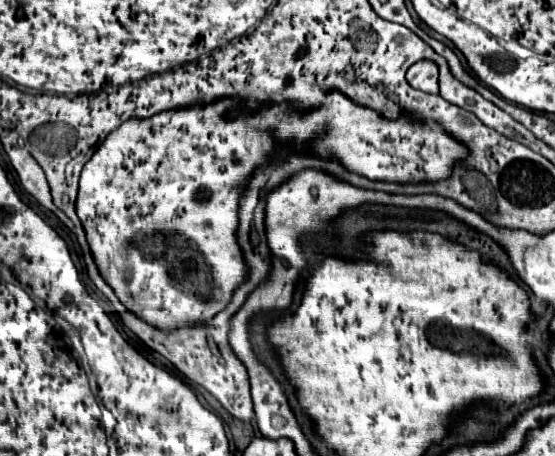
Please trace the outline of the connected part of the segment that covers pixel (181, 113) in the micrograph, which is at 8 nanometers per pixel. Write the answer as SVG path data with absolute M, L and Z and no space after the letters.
M330 89L326 91L324 95L324 103L320 107L314 107L314 109L308 109L308 111L298 111L292 103L284 101L282 105L260 105L256 111L240 111L238 115L230 117L230 111L236 111L238 109L238 97L222 97L222 99L216 99L212 103L194 103L190 107L180 107L180 109L168 109L164 113L156 113L152 117L146 117L146 119L128 119L120 125L120 129L114 129L104 141L102 145L96 149L96 153L92 155L92 159L84 165L82 169L82 175L80 175L80 183L78 183L78 199L76 199L76 213L82 221L82 227L86 231L86 239L88 239L88 245L90 245L90 251L92 251L92 257L98 265L98 271L100 275L104 277L104 281L114 289L116 297L120 299L120 303L136 313L138 317L142 317L146 323L158 327L158 329L184 329L184 327L194 327L196 323L204 323L208 319L214 317L214 313L220 313L228 301L232 301L232 295L234 291L248 279L248 263L244 259L244 253L238 245L238 223L240 223L240 217L238 217L238 209L240 209L240 197L242 197L242 191L248 189L250 185L250 179L252 175L256 173L256 169L260 167L268 167L268 165L278 165L282 163L280 159L280 151L288 149L288 151L294 151L294 153L306 153L306 155L314 155L318 159L324 159L324 161L330 161L330 159L338 159L348 171L352 173L358 173L362 177L368 179L378 175L378 167L384 167L384 149L378 149L376 145L370 145L370 141L388 141L388 147L392 147L392 153L396 155L398 153L398 183L424 183L424 181L444 181L452 175L454 171L454 165L460 161L460 159L466 159L470 155L470 149L460 143L458 139L454 139L450 133L446 133L446 129L442 129L442 125L436 125L434 121L426 121L426 119L408 119L406 115L402 115L400 119L386 119L382 117L380 111L376 109L368 109L364 105L358 105L356 101L352 101L350 97L346 97L342 91L338 89Z

